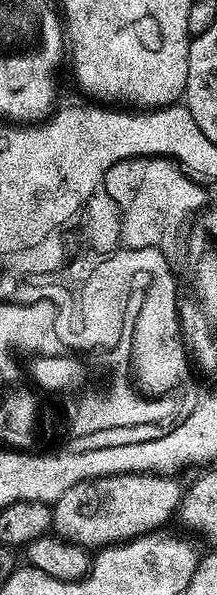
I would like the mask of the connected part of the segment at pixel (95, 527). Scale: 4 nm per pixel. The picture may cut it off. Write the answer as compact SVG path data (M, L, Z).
M122 472L120 476L98 476L77 482L56 500L51 513L54 535L88 550L123 544L146 532L157 532L171 515L180 511L185 488L171 474Z

